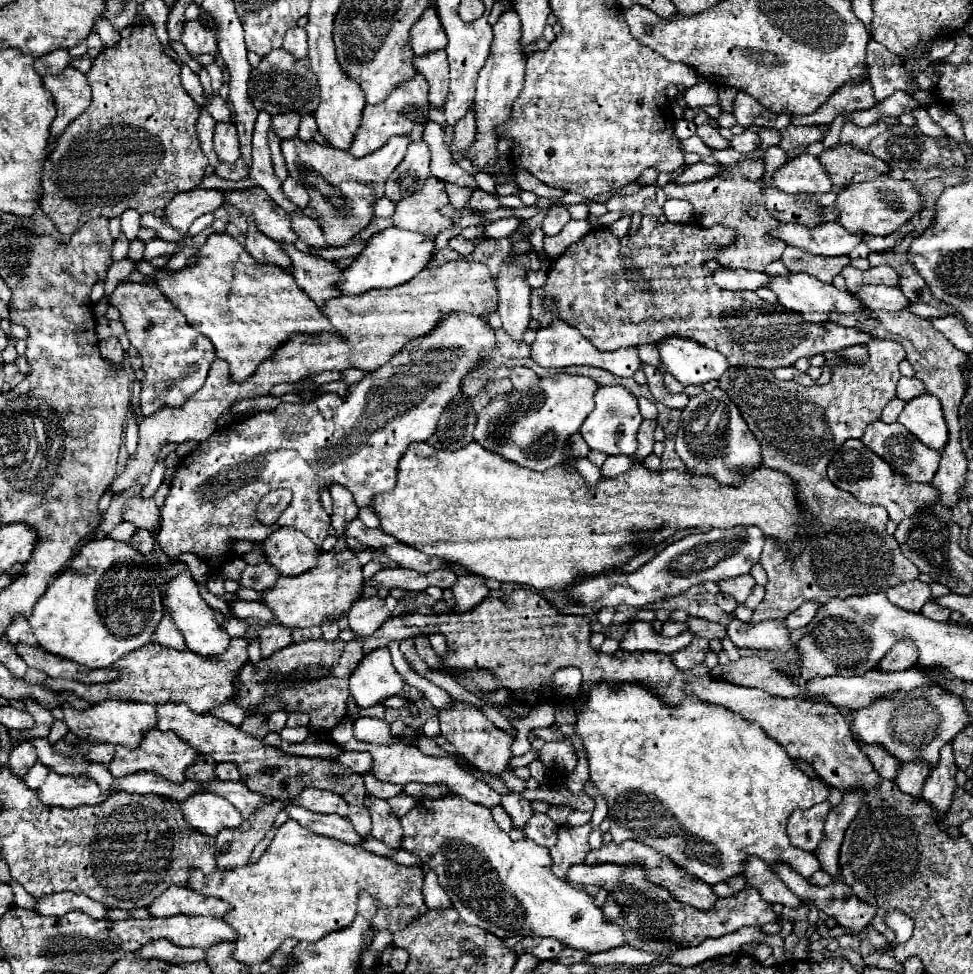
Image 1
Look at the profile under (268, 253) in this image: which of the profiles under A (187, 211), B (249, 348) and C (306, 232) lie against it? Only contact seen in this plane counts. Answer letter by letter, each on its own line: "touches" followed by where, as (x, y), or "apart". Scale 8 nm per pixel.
A: apart
B: touches (262, 262)
C: apart

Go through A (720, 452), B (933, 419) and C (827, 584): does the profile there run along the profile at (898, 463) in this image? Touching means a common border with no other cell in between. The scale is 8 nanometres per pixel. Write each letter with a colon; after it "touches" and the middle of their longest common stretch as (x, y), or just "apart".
A: apart
B: touches (918, 438)
C: touches (866, 427)

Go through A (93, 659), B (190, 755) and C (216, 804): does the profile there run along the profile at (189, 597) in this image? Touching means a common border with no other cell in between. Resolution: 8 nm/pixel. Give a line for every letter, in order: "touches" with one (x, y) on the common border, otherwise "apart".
A: touches (163, 602)
B: apart
C: apart

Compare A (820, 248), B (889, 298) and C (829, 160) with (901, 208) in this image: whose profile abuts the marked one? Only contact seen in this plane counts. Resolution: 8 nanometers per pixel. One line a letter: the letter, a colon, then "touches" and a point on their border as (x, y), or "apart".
A: touches (848, 229)
B: apart
C: touches (864, 180)

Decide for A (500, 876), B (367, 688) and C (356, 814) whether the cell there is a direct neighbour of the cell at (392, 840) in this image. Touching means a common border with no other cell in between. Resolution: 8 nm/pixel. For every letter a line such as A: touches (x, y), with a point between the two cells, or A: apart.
A: touches (403, 832)
B: apart
C: touches (370, 817)

